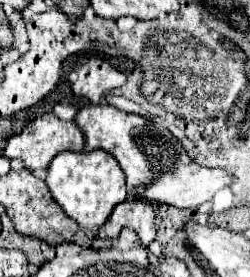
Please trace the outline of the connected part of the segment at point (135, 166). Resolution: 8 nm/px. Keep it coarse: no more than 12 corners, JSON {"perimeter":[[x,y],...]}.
{"perimeter":[[84,105],[84,151],[104,149],[136,199],[196,207],[234,179],[194,163],[168,129]]}

